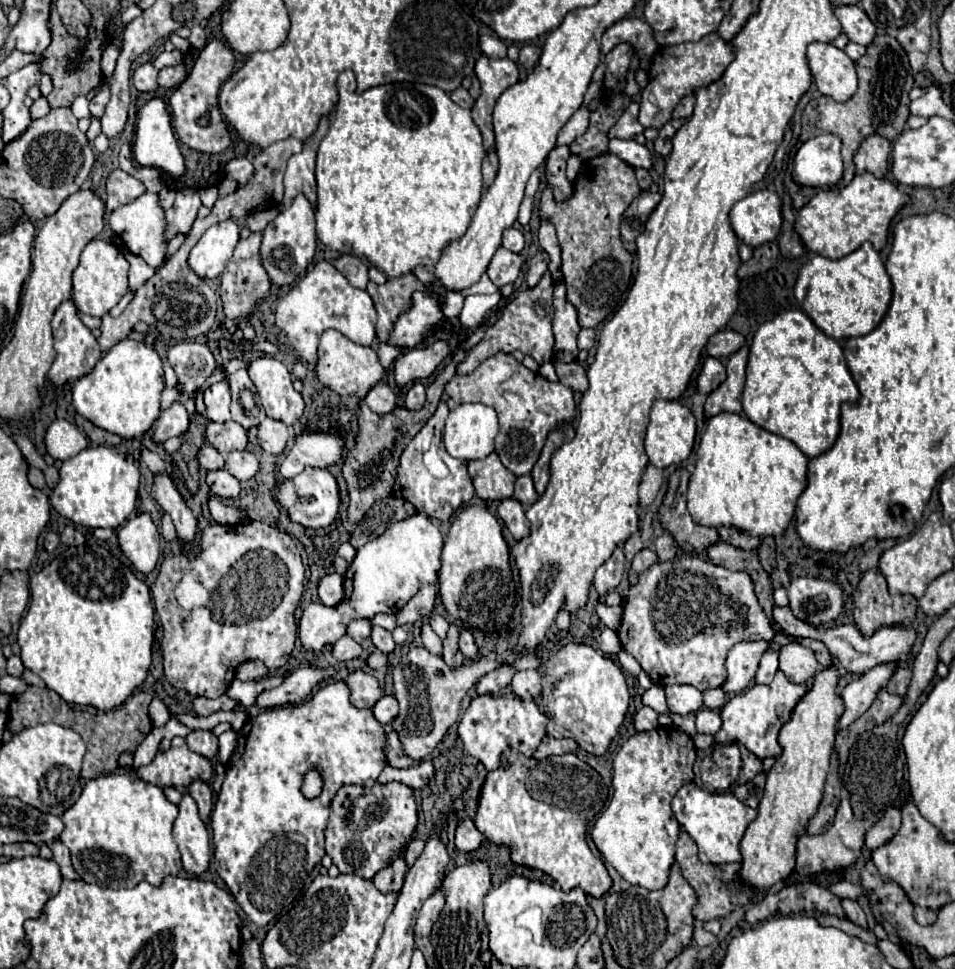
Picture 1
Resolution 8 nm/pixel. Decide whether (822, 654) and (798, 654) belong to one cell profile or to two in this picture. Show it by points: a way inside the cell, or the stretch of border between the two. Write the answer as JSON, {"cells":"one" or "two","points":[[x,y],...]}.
{"cells":"two","points":[[790,642],[799,642],[808,648],[812,648],[815,658],[820,664],[820,670]]}

